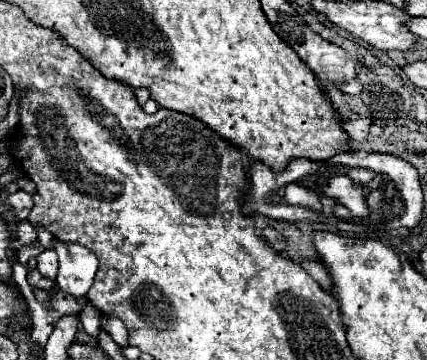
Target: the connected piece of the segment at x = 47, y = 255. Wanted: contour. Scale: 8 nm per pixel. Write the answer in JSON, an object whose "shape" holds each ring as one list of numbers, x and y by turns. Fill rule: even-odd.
{"shape":[[45,249,37,257,37,269,39,269,39,273,43,277,55,279,55,275,57,275,57,255,55,255,55,249]]}

